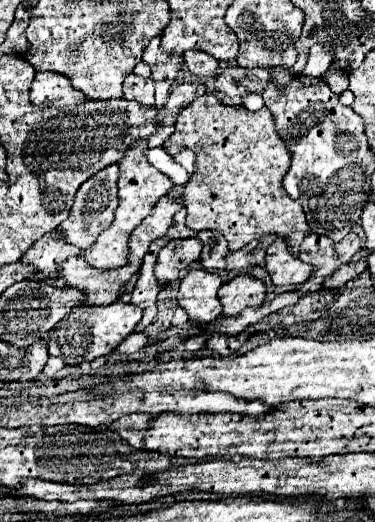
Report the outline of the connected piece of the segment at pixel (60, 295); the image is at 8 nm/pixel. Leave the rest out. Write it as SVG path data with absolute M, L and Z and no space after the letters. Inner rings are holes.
M42 283L42 297L50 297L50 309L46 309L46 317L50 317L50 321L60 321L82 301L82 293L78 289L56 289L46 283Z

